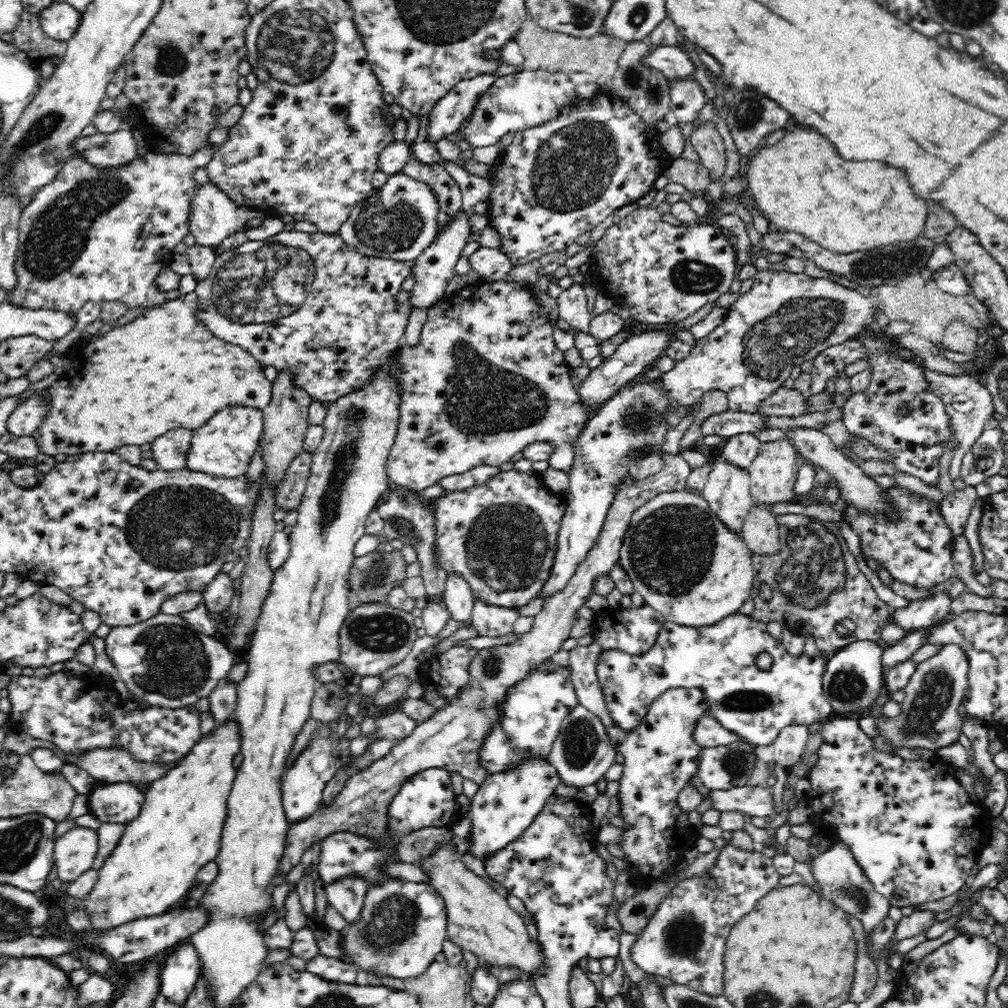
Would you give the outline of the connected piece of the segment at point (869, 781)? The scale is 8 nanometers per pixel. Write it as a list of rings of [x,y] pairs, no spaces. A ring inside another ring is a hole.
[[[837,715],[835,718],[825,721],[821,732],[824,740],[817,754],[819,760],[806,778],[809,781],[810,789],[805,798],[805,802],[812,810],[809,824],[814,827],[817,833],[825,833],[830,838],[831,844],[839,844],[846,847],[856,865],[862,869],[863,876],[874,886],[876,892],[886,896],[892,907],[903,907],[914,904],[921,904],[948,897],[956,893],[970,874],[970,869],[978,861],[979,853],[986,848],[990,830],[993,827],[993,819],[989,817],[986,810],[975,808],[968,800],[968,794],[962,784],[956,779],[956,768],[949,763],[945,763],[942,758],[933,756],[929,760],[904,760],[902,756],[897,756],[894,752],[882,751],[876,745],[875,738],[866,735],[860,728],[859,720]]]

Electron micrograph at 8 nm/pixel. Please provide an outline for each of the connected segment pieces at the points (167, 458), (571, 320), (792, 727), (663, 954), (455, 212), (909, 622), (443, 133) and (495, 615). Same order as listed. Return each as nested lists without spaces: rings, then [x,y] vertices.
[[[176,428],[166,432],[166,436],[158,438],[152,444],[154,460],[162,470],[178,470],[184,468],[184,456],[186,448],[190,446],[192,430],[190,428]]]
[[[573,283],[557,299],[559,318],[575,330],[589,332],[589,325],[594,314],[588,310],[587,300],[583,284]]]
[[[788,724],[780,729],[774,745],[774,762],[784,768],[791,768],[801,760],[806,743],[810,740],[808,724]]]
[[[724,847],[717,863],[700,878],[692,878],[682,882],[682,886],[674,888],[670,895],[662,901],[661,907],[653,919],[637,935],[630,949],[630,960],[650,974],[670,983],[687,985],[690,989],[708,996],[725,996],[724,954],[730,930],[746,916],[768,892],[779,887],[778,872],[773,859],[763,852],[744,852],[734,847]]]
[[[410,158],[402,168],[401,173],[422,182],[432,191],[438,201],[438,214],[436,214],[436,237],[453,225],[462,213],[462,191],[457,180],[442,165],[442,162],[434,164],[418,163]]]
[[[936,595],[926,600],[910,601],[907,606],[892,609],[888,621],[907,633],[921,631],[943,620],[951,602],[946,595]]]
[[[481,74],[468,80],[461,80],[440,100],[434,102],[426,122],[426,140],[432,144],[444,140],[448,134],[460,130],[462,122],[470,116],[476,96],[484,92],[496,76]]]
[[[476,596],[472,604],[470,626],[479,630],[481,636],[501,636],[512,632],[512,626],[518,618],[518,606],[498,606]]]

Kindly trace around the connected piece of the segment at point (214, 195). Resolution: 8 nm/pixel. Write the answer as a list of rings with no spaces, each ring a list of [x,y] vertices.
[[[209,182],[199,186],[194,197],[189,230],[198,244],[216,249],[230,234],[245,230],[244,224],[256,216],[261,214],[238,206]]]

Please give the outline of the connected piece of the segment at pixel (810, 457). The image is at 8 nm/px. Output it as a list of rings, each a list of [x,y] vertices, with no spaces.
[[[796,426],[795,428],[788,428],[784,431],[786,438],[796,451],[796,454],[808,460],[811,464],[815,466],[820,466],[827,470],[836,480],[839,482],[842,492],[840,492],[841,497],[851,504],[857,504],[860,508],[865,508],[865,510],[880,510],[882,505],[880,505],[880,485],[873,481],[868,475],[865,475],[858,465],[853,463],[850,458],[842,453],[834,441],[825,433],[823,429],[816,428],[802,428],[802,426]]]

